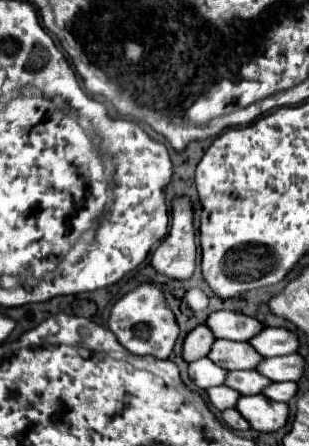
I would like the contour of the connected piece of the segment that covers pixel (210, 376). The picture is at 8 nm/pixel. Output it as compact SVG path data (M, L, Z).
M208 357L204 359L198 359L198 361L192 361L188 365L188 373L190 373L190 379L202 387L202 389L210 389L210 387L216 387L216 385L222 385L226 381L226 375L228 371L226 369L220 369L218 365L214 365L214 361L210 361Z

